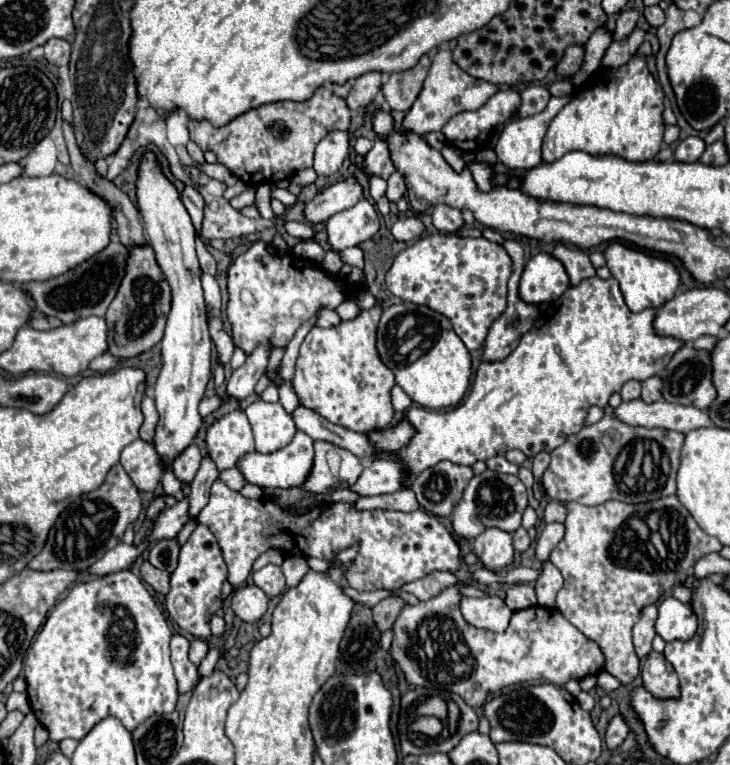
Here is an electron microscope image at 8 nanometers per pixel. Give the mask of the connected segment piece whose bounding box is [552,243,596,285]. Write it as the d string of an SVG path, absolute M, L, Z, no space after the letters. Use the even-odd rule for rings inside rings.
M558 243L558 245L554 247L552 255L564 265L564 269L566 269L572 285L578 285L582 279L588 279L588 277L594 277L594 275L596 275L596 269L594 269L594 265L590 263L588 253L584 253L584 251L578 249L578 247Z

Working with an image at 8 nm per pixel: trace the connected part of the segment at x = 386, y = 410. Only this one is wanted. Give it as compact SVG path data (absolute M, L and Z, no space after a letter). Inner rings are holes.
M376 301L372 309L362 309L352 321L340 321L340 325L330 329L314 327L300 347L292 379L292 389L302 405L314 409L330 423L358 433L384 429L394 417L390 391L396 385L396 377L376 351L376 329L382 311L382 303Z

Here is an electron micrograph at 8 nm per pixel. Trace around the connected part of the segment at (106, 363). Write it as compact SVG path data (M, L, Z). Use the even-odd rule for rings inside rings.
M104 353L104 355L96 357L96 359L92 359L92 361L90 361L90 365L88 365L88 369L92 369L92 371L98 371L98 373L104 373L104 371L110 371L110 369L114 369L118 363L120 363L120 359L112 357L110 353Z

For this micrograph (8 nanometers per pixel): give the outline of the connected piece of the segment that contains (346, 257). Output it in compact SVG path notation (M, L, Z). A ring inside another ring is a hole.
M328 243L328 247L326 247L324 251L334 251L334 253L338 253L340 259L342 259L344 263L348 263L348 265L356 265L356 267L360 267L360 269L362 269L362 265L364 265L364 255L362 255L362 249L360 249L360 247L350 247L350 249L338 251L338 249L332 249L330 243Z

